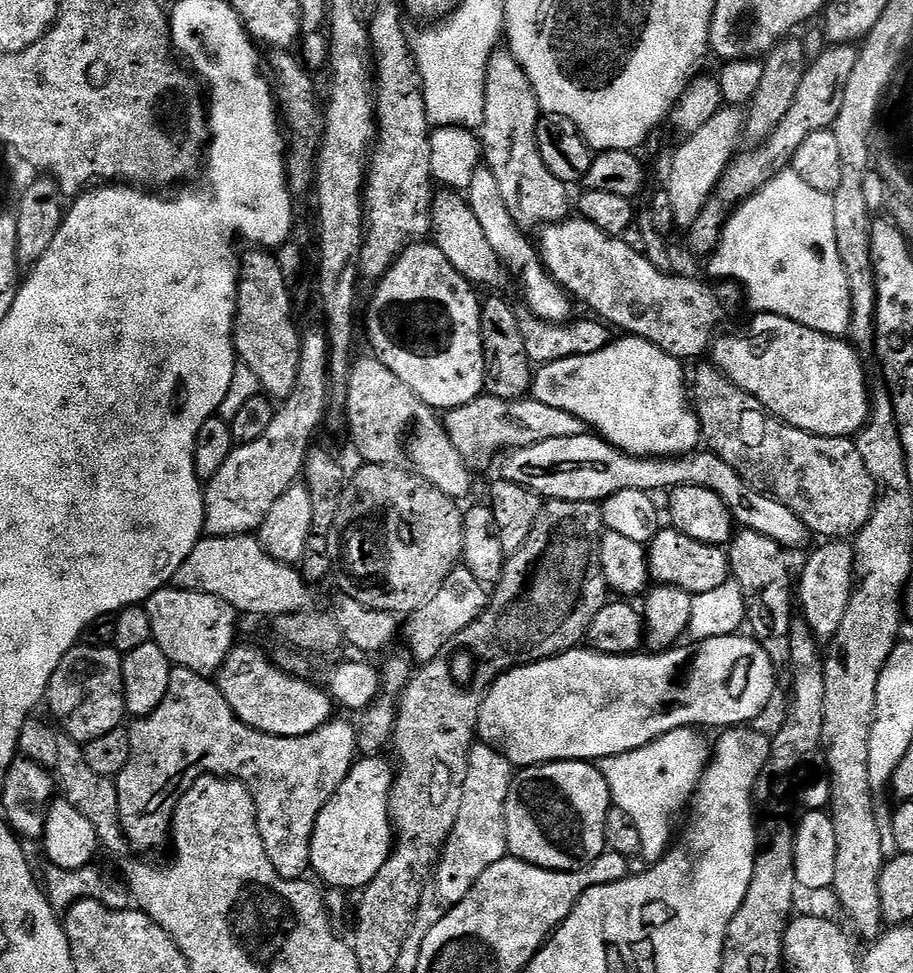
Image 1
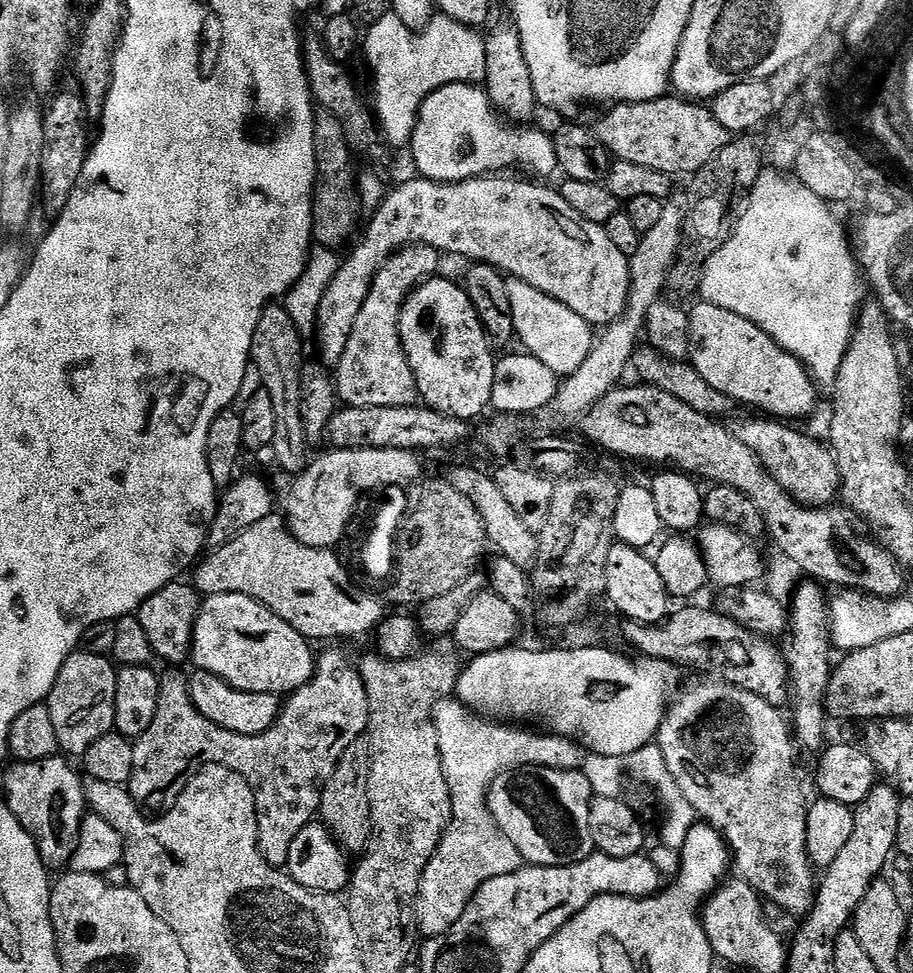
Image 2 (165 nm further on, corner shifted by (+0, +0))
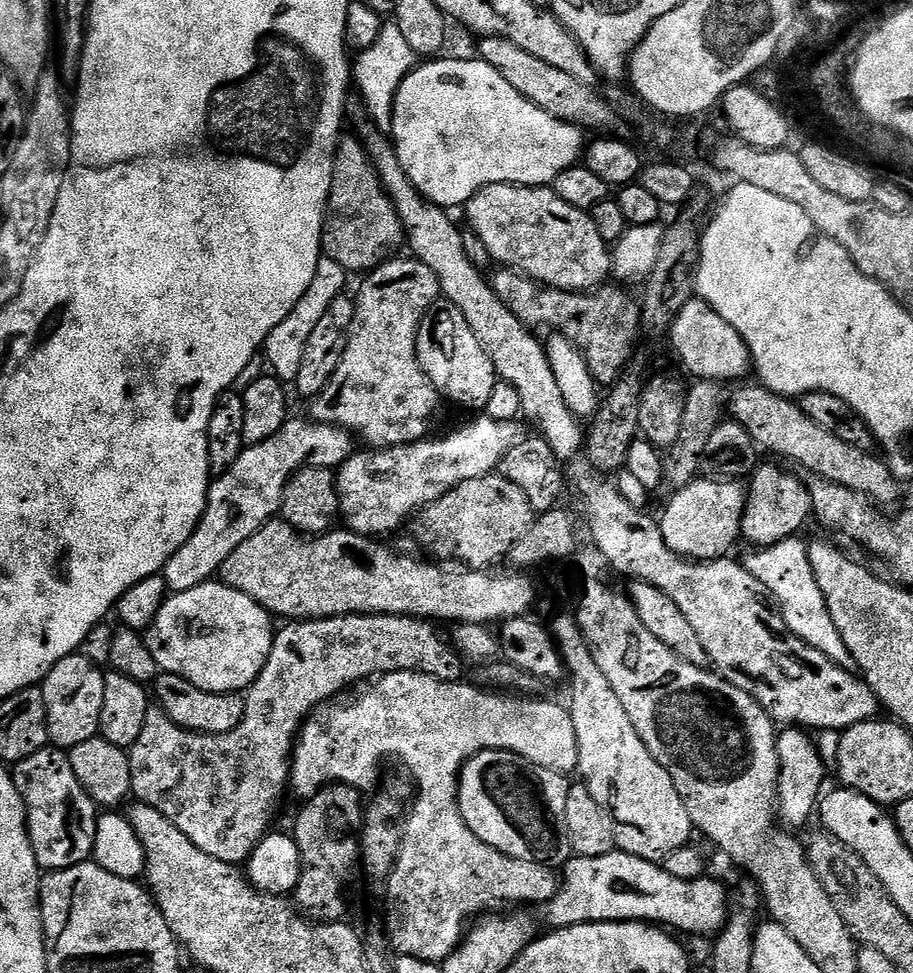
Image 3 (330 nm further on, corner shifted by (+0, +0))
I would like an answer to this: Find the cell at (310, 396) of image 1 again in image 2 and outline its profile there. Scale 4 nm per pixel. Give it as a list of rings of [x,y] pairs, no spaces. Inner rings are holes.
[[[495,175],[478,176],[475,180],[463,180],[462,182],[454,182],[453,184],[443,184],[442,182],[434,182],[433,180],[425,180],[423,178],[415,178],[416,180],[408,180],[405,184],[400,184],[396,189],[389,191],[385,195],[384,201],[381,202],[379,210],[371,213],[368,229],[355,241],[356,249],[349,254],[341,263],[338,274],[334,274],[334,282],[330,282],[326,294],[322,298],[322,306],[318,306],[318,322],[316,323],[316,335],[314,343],[320,347],[319,359],[325,365],[335,366],[340,363],[342,354],[346,354],[346,342],[350,342],[350,330],[354,330],[354,322],[358,318],[359,312],[362,310],[362,302],[366,302],[366,294],[372,285],[372,279],[378,274],[378,270],[388,260],[393,252],[407,248],[409,244],[425,244],[426,246],[434,246],[440,253],[452,256],[465,256],[468,262],[477,264],[492,264],[498,271],[503,272],[505,277],[513,280],[521,280],[530,286],[534,286],[534,290],[542,290],[542,294],[550,294],[550,298],[554,298],[558,302],[562,302],[562,306],[570,306],[570,310],[574,310],[574,314],[578,314],[578,318],[582,318],[586,323],[593,326],[603,326],[614,322],[628,308],[628,295],[630,294],[630,266],[628,265],[629,257],[622,254],[622,250],[618,250],[618,246],[614,246],[614,242],[610,242],[609,236],[606,234],[604,225],[595,224],[594,222],[586,222],[586,218],[582,218],[582,214],[576,211],[566,203],[566,198],[562,198],[562,194],[555,187],[543,188],[540,184],[527,184],[524,180],[496,180]]]

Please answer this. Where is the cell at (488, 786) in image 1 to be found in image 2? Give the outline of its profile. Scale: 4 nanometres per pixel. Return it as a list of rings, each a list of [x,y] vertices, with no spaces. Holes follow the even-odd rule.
[[[456,698],[441,700],[434,709],[434,731],[438,734],[442,770],[452,799],[452,821],[448,823],[438,850],[432,855],[422,874],[420,892],[416,895],[416,923],[425,937],[446,934],[446,930],[450,930],[450,926],[454,926],[454,922],[462,918],[476,891],[490,882],[490,878],[514,874],[514,870],[525,867],[526,862],[520,857],[518,846],[514,846],[514,842],[510,842],[510,838],[502,834],[502,830],[494,822],[492,811],[488,809],[488,791],[492,788],[494,778],[498,778],[498,774],[503,772],[527,769],[533,762],[538,762],[542,768],[561,768],[571,772],[577,771],[584,763],[585,753],[576,741],[567,740],[564,736],[545,734],[540,730],[527,732],[524,728],[527,727],[509,726],[504,722],[493,722],[478,716]]]

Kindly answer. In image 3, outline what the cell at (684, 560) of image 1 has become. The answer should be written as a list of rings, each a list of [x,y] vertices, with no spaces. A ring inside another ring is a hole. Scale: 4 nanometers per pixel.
[[[761,463],[759,467],[751,473],[752,488],[748,492],[748,501],[744,507],[744,520],[740,523],[740,530],[743,539],[749,540],[750,543],[756,544],[757,549],[764,549],[774,546],[783,540],[795,537],[800,531],[799,528],[807,522],[808,516],[813,515],[812,510],[812,493],[807,483],[803,484],[798,477],[792,472],[787,472],[784,468],[779,468],[776,464]]]

